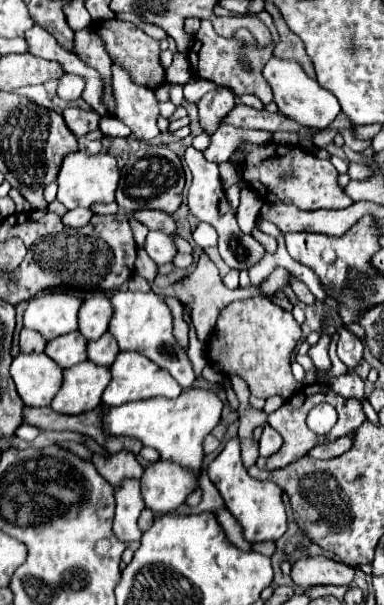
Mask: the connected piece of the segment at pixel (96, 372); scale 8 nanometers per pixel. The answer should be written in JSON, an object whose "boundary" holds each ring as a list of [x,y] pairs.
{"boundary":[[[82,361],[64,371],[64,385],[52,399],[52,409],[66,415],[92,411],[100,405],[102,391],[110,383],[110,369]]]}

